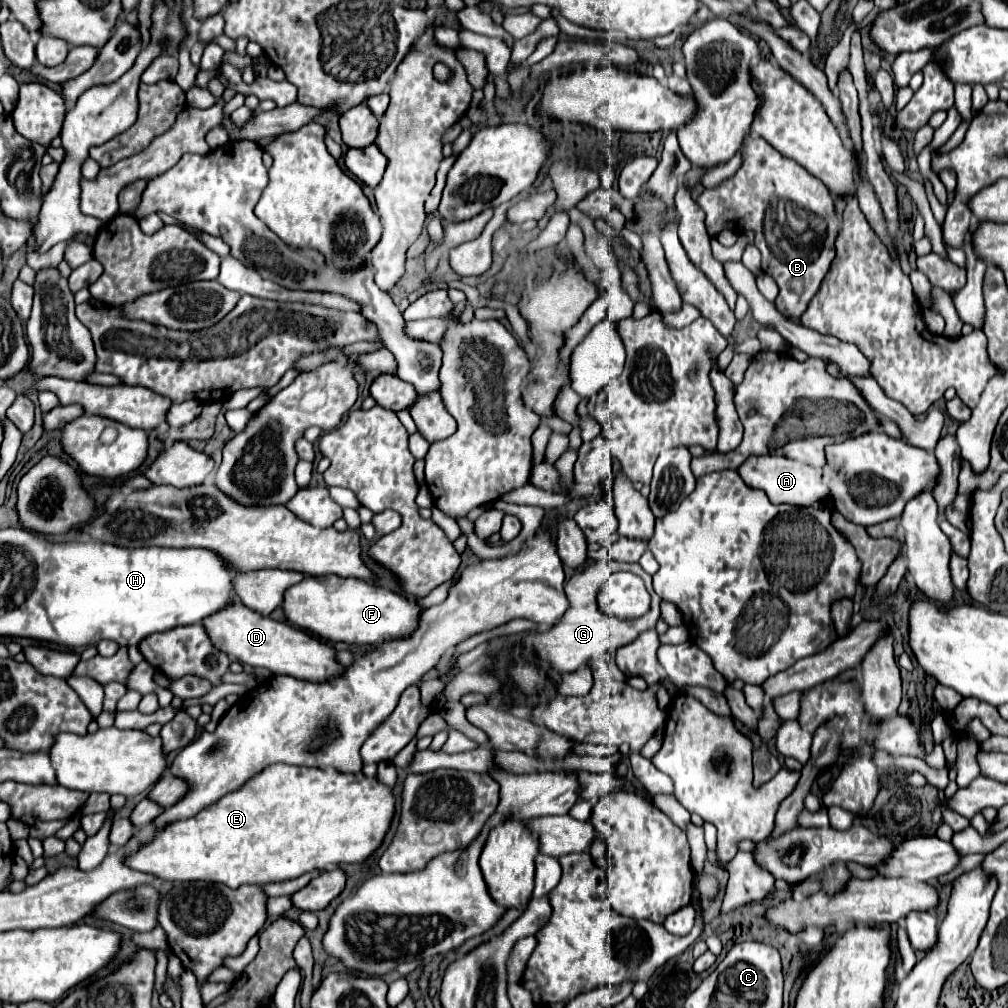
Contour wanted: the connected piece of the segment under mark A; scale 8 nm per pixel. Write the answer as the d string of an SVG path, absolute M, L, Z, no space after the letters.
M761 455L761 457L749 457L739 469L739 475L743 481L753 489L763 489L771 503L789 503L789 505L801 505L811 507L821 501L829 501L829 481L825 481L825 475L821 469L813 469L811 465L805 465L801 461L793 461L787 457L775 457L775 455Z

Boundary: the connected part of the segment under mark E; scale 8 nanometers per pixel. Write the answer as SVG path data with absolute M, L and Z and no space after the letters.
M275 763L255 775L245 787L225 795L195 817L177 821L157 833L149 845L129 857L127 865L143 873L153 873L163 881L213 881L225 883L233 889L239 885L289 881L313 871L323 873L341 863L363 863L381 847L393 815L395 793L377 777Z

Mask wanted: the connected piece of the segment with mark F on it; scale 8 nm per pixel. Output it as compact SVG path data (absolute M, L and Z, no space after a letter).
M307 577L285 591L285 617L293 625L321 639L343 641L349 645L379 647L385 641L411 637L417 631L423 613L425 609L417 599L351 577Z

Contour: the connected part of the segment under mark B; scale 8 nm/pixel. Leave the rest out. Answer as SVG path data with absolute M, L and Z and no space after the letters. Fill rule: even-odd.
M747 135L743 143L741 169L731 179L723 181L719 187L705 189L699 195L697 203L707 215L705 223L707 223L709 235L717 235L725 227L735 229L739 233L747 229L755 231L755 247L761 251L761 257L763 257L761 269L767 275L771 275L779 285L775 307L779 305L777 309L781 309L787 317L801 317L801 313L805 313L807 309L807 303L817 293L819 283L827 275L829 265L835 257L835 239L841 229L841 215L835 211L835 197L829 195L829 189L819 179L809 175L799 163L777 153L777 149L773 149L773 145L769 145L761 137ZM767 227L775 235L775 239L769 241L769 249L767 249L767 237L765 237Z

